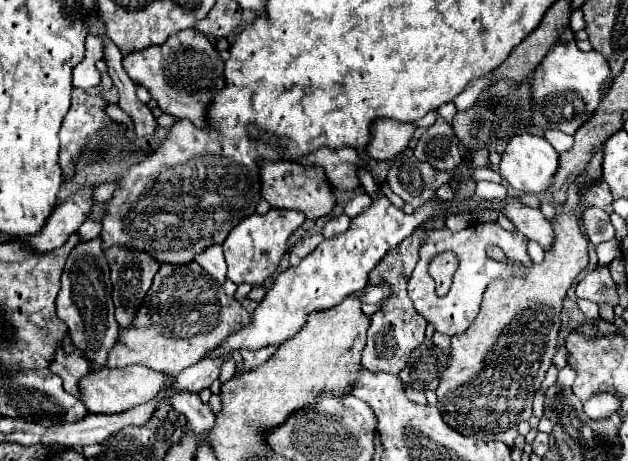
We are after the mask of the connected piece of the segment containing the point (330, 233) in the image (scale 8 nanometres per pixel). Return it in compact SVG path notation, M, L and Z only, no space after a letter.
M346 215L334 217L334 219L330 219L330 221L324 225L322 235L324 235L324 239L332 239L332 237L344 233L344 231L348 229L348 225L350 225L350 217L346 217Z

